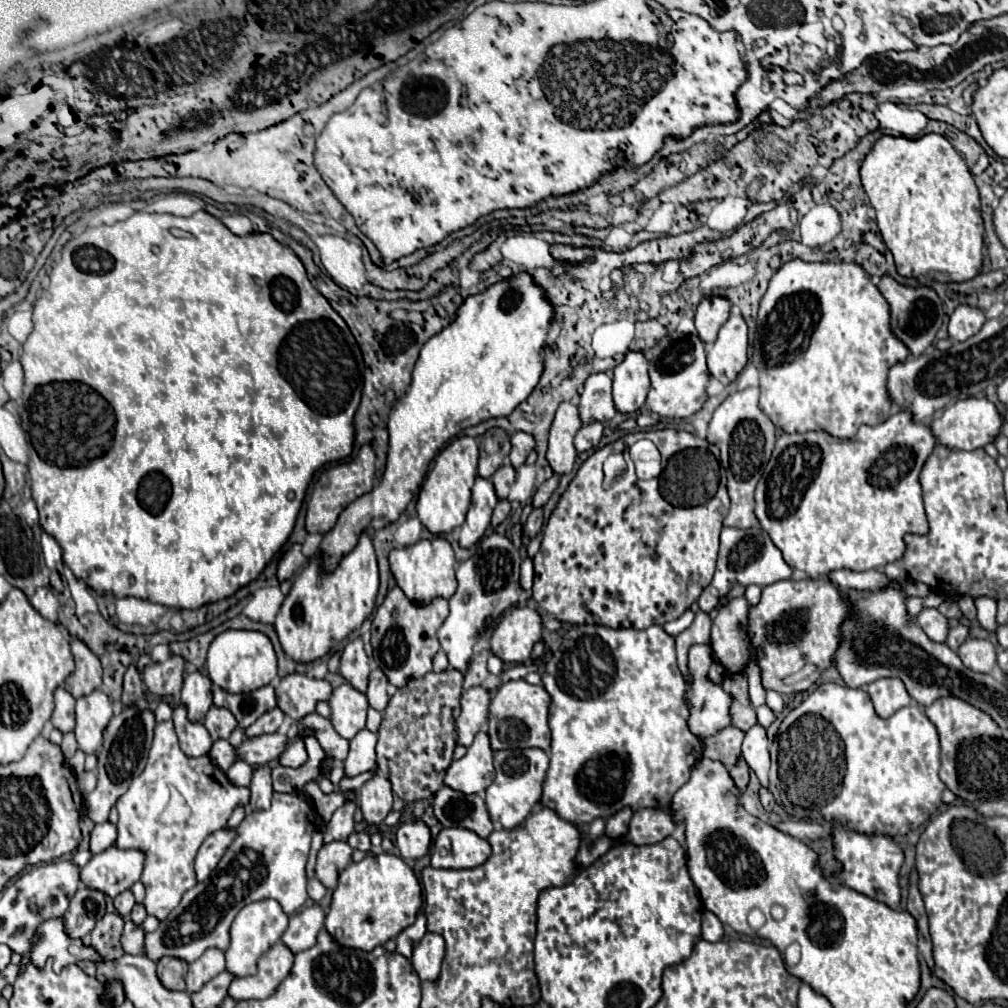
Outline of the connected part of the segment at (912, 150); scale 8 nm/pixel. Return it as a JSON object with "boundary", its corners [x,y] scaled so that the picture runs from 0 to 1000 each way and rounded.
{"boundary":[[[934,133],[914,137],[874,135],[854,163],[854,181],[870,210],[870,224],[894,274],[918,272],[932,280],[955,280],[971,272],[975,216],[965,175]]]}

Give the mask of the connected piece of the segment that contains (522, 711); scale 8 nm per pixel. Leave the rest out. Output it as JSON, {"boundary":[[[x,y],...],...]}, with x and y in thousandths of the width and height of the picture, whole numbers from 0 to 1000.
{"boundary":[[[521,675],[501,677],[487,692],[485,700],[485,734],[489,746],[501,742],[539,742],[545,744],[545,720],[543,720],[545,688],[539,681],[529,681]]]}

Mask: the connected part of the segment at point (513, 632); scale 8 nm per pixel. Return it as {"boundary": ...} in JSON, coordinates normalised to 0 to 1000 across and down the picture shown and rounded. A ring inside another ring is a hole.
{"boundary":[[[507,603],[499,609],[487,631],[487,647],[503,659],[521,657],[529,639],[537,635],[537,613],[531,603]]]}

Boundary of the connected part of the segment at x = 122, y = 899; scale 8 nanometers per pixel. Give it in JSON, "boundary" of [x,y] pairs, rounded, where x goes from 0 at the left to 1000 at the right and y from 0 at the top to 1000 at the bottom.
{"boundary":[[[124,883],[124,885],[120,885],[120,887],[114,891],[114,901],[116,901],[116,905],[118,905],[122,911],[126,911],[126,909],[130,907],[132,899],[134,899],[134,891],[132,891],[130,883]]]}

